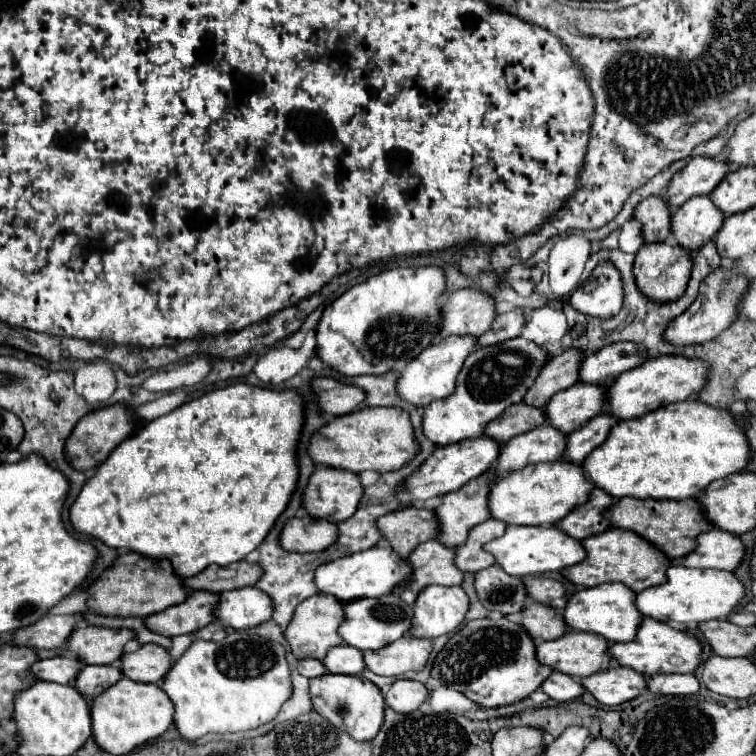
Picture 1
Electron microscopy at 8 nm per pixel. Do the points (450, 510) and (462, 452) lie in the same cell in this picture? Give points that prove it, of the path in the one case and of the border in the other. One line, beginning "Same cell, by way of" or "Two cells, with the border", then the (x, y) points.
Two cells, with the border (442, 496), (458, 491), (463, 485), (476, 479), (479, 475), (483, 475), (485, 471), (494, 466)

